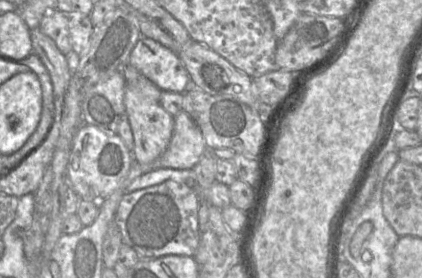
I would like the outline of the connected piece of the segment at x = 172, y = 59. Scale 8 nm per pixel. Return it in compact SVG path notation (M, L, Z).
M141 36L129 63L162 91L183 93L190 87L190 77L178 54L159 42Z

